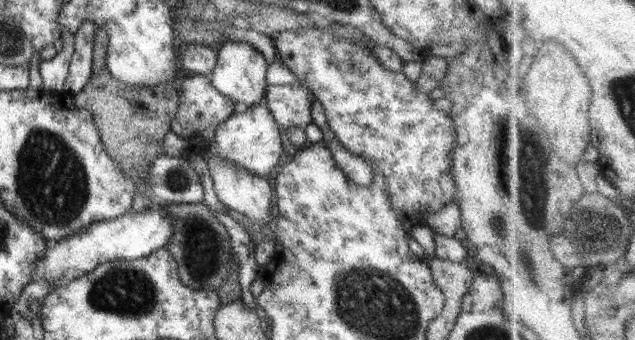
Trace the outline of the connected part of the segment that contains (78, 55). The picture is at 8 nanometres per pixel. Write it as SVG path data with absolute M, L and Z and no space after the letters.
M84 20L74 33L74 51L72 51L68 64L69 73L63 86L63 90L72 95L80 92L90 80L93 65L93 40L96 31L94 22Z

